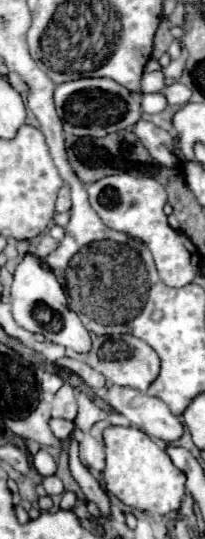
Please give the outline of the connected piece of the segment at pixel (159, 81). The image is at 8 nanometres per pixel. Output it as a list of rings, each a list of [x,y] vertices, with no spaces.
[[[145,72],[141,78],[141,92],[161,92],[161,88],[165,86],[165,78],[161,72]]]

